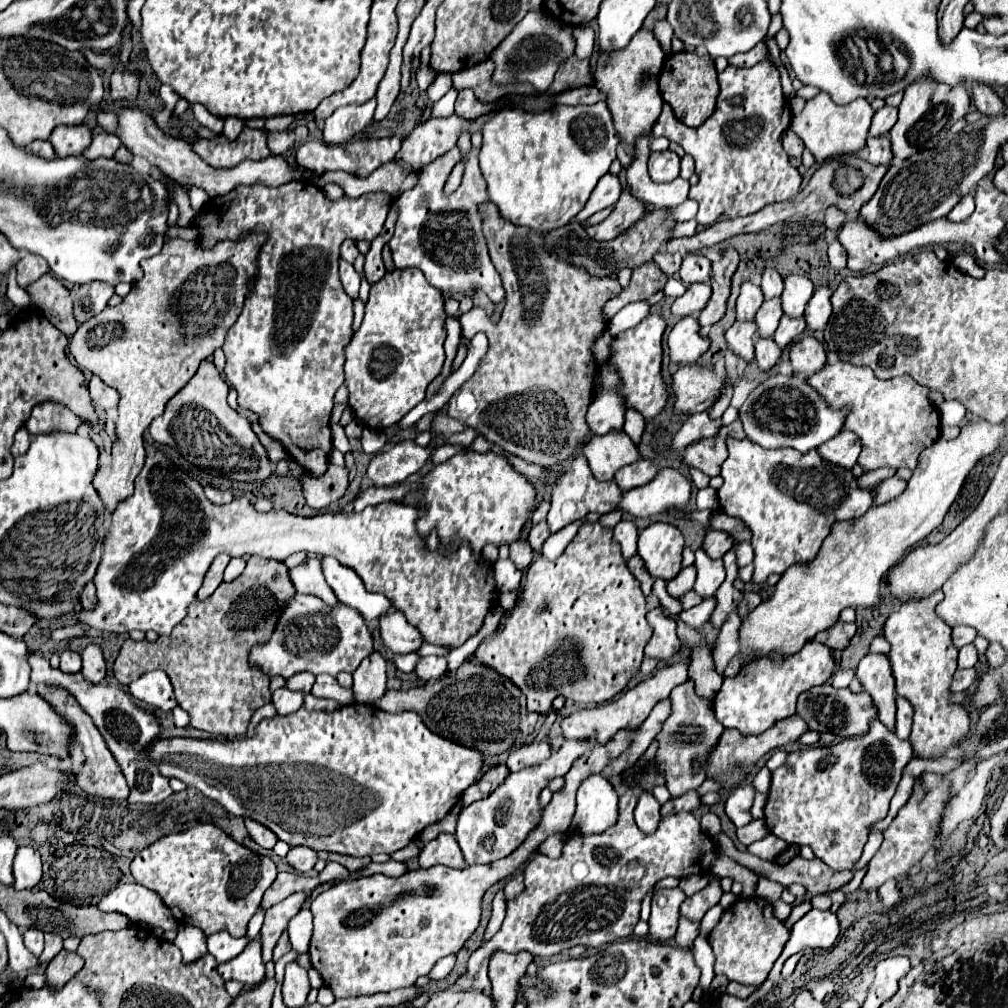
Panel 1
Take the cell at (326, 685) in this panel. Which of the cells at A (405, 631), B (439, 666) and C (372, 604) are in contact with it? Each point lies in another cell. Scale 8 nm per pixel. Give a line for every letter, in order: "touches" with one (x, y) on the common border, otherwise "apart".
A: apart
B: apart
C: apart

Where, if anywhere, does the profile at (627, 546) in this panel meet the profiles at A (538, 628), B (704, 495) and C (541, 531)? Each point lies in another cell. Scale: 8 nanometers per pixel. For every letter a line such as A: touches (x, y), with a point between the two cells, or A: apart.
A: touches (619, 545)
B: apart
C: apart

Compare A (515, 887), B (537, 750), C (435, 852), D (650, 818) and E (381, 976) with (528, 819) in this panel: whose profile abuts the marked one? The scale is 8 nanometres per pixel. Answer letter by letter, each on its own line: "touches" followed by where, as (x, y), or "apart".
A: apart
B: touches (533, 765)
C: touches (460, 849)
D: apart
E: touches (515, 849)

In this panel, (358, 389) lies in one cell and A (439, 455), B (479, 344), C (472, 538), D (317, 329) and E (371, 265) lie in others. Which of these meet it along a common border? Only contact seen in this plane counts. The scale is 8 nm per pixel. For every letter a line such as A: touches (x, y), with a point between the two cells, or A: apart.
A: apart
B: touches (407, 411)
C: apart
D: touches (344, 357)
E: touches (379, 279)

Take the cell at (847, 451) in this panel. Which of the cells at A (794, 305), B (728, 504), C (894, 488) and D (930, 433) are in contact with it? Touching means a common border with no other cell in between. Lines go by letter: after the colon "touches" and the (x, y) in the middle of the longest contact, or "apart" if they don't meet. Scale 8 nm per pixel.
A: apart
B: touches (831, 462)
C: apart
D: touches (859, 440)

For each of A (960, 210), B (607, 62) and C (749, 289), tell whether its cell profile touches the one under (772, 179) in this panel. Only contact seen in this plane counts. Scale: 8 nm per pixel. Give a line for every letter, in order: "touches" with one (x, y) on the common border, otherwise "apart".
A: apart
B: touches (656, 120)
C: apart

